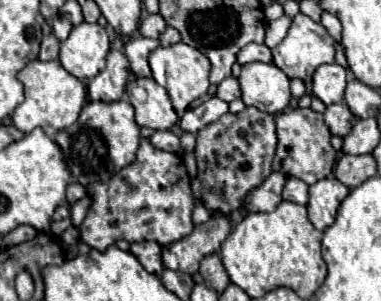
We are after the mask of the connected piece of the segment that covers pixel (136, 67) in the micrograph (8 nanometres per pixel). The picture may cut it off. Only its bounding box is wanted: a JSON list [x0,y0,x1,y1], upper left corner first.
[126,35,160,77]

